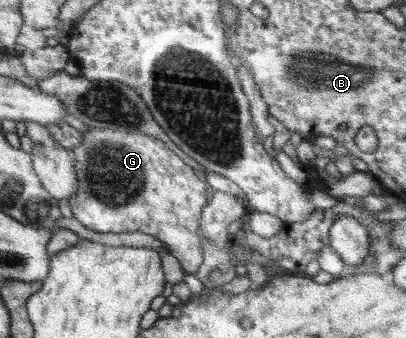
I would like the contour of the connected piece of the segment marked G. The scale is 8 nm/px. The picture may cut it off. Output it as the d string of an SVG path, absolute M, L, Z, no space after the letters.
M87 129L82 139L72 148L74 169L77 175L78 189L70 199L73 217L85 228L101 233L131 233L141 231L158 238L166 244L186 273L195 274L203 262L199 221L202 210L207 206L207 186L200 180L191 166L185 164L166 144L158 138L127 132L121 129Z

